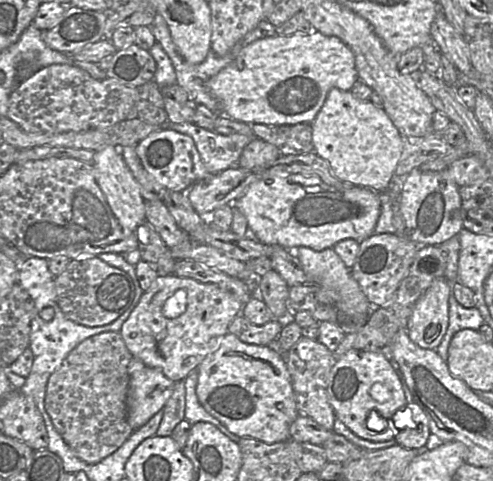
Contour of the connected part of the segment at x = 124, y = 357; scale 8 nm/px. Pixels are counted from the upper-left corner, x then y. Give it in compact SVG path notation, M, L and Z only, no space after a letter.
M103 332L78 344L48 379L45 409L68 447L87 464L114 453L134 431L127 418L132 358L120 332Z

